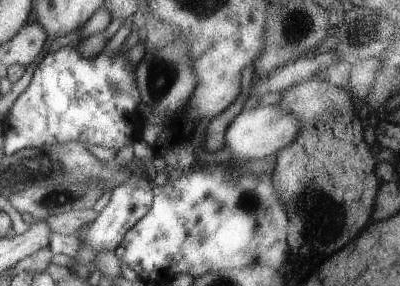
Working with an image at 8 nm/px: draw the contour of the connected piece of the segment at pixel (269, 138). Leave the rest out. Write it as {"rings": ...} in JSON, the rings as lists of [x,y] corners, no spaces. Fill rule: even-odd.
{"rings":[[[278,103],[275,105],[260,105],[250,110],[242,110],[225,133],[225,146],[233,154],[234,158],[248,158],[250,161],[266,156],[277,156],[282,148],[296,140],[296,134],[300,130],[301,123],[289,110],[280,110]]]}

